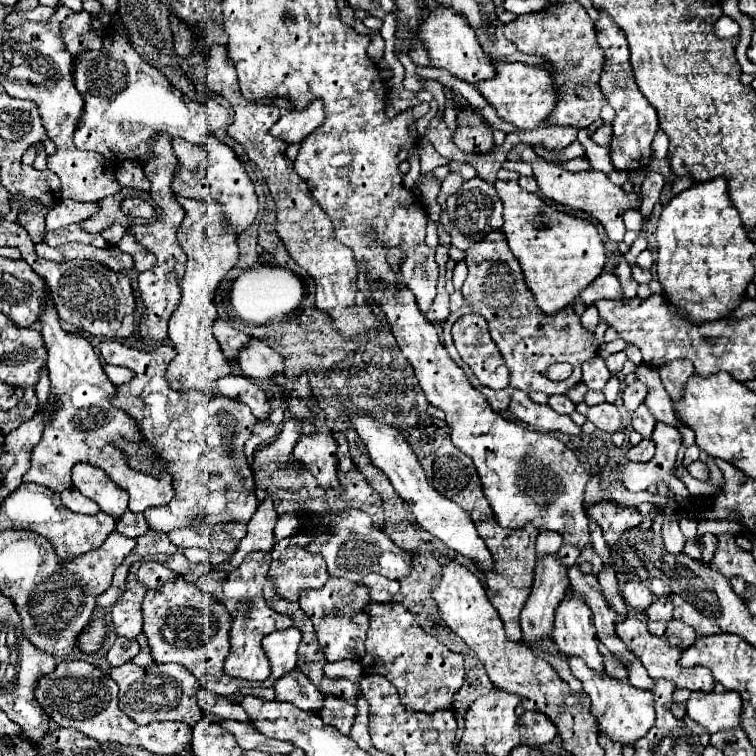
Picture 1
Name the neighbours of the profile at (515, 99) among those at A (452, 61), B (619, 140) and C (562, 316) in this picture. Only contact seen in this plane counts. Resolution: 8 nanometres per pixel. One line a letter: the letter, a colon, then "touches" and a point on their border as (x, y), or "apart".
A: touches (489, 78)
B: apart
C: apart

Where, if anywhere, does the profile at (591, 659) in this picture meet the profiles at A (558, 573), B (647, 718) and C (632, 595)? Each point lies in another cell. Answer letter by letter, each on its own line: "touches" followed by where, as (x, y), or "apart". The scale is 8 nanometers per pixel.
A: touches (553, 626)
B: touches (586, 665)
C: apart

